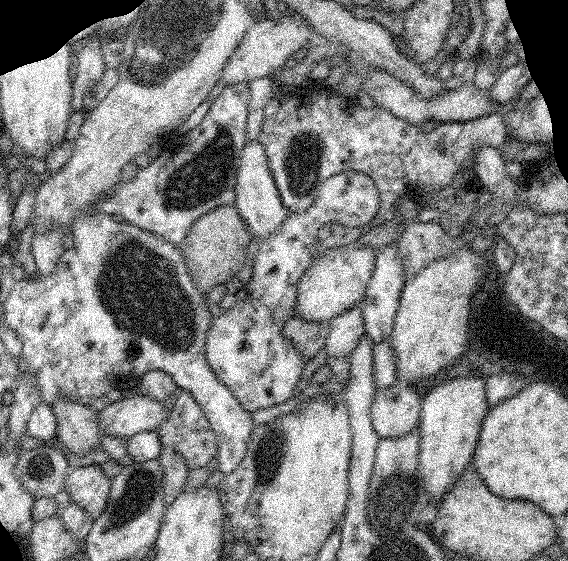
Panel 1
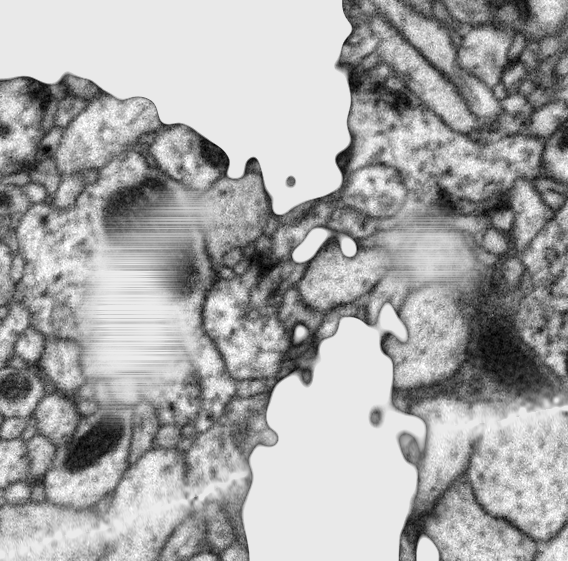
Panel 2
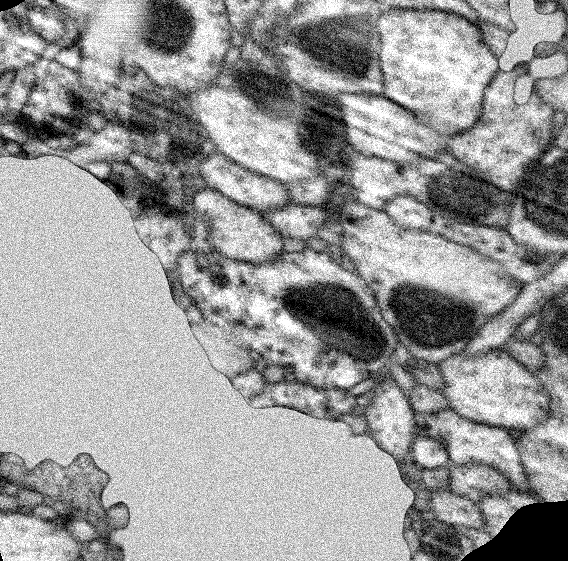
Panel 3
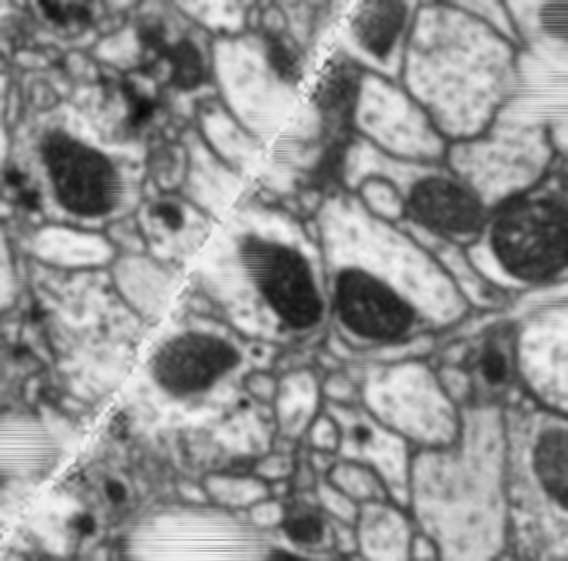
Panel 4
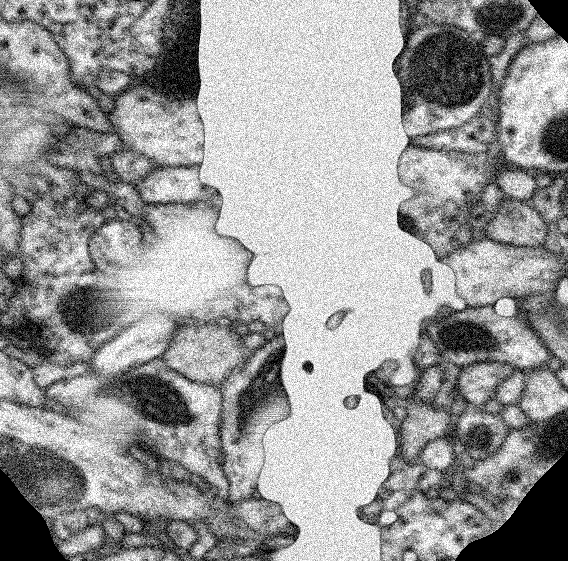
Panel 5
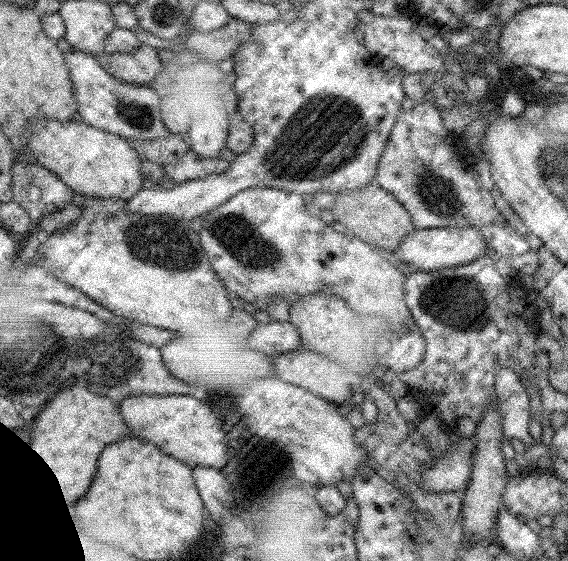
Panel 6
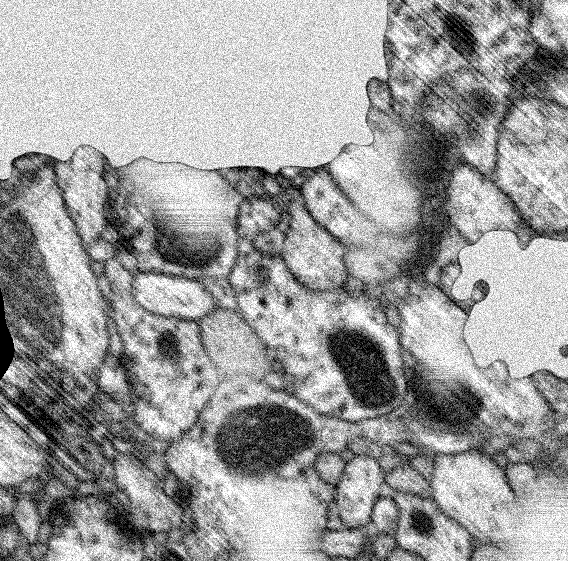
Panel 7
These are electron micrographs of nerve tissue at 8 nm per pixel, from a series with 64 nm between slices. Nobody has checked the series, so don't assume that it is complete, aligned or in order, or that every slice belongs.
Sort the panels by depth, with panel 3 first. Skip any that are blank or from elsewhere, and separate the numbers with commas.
3, 4, 7, 6, 5, 1, 2

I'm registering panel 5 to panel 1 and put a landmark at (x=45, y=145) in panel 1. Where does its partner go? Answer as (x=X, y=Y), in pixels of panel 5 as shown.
(x=179, y=552)

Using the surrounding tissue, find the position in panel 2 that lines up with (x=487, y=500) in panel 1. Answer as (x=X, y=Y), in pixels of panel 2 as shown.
(x=471, y=509)

